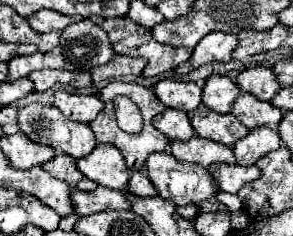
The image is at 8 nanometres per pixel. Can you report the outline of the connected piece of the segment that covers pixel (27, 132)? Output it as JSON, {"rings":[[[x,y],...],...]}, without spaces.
{"rings":[[[39,103],[25,105],[19,111],[17,119],[19,119],[19,129],[21,129],[21,133],[25,137],[29,137],[31,141],[35,141],[39,145],[49,145],[57,153],[67,153],[67,155],[71,155],[75,159],[79,159],[83,155],[89,155],[95,149],[95,145],[97,145],[95,133],[91,131],[89,125],[67,119],[55,105],[39,105]]]}

